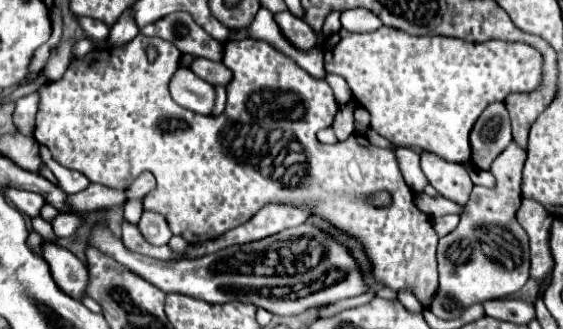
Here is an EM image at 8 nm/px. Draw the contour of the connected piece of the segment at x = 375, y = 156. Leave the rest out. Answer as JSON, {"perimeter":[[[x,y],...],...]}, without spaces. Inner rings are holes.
{"perimeter":[[[140,33],[138,37],[134,37],[132,43],[124,47],[96,49],[84,57],[74,59],[62,79],[46,83],[38,89],[40,101],[34,139],[40,145],[46,145],[60,165],[76,169],[84,173],[92,183],[100,183],[112,189],[128,189],[140,173],[154,173],[158,187],[144,197],[144,209],[162,213],[172,233],[184,237],[188,243],[202,243],[214,239],[250,221],[252,215],[256,215],[260,207],[270,201],[314,201],[318,203],[322,217],[362,241],[372,261],[376,281],[396,291],[402,287],[412,287],[416,297],[426,305],[426,301],[438,287],[438,235],[428,215],[418,211],[418,207],[412,203],[412,191],[400,175],[400,167],[392,149],[380,149],[370,143],[368,147],[364,147],[360,145],[358,135],[352,135],[344,143],[336,145],[322,145],[316,139],[316,133],[324,127],[330,127],[336,115],[336,101],[332,97],[330,85],[326,81],[310,77],[294,63],[294,59],[274,49],[266,41],[253,38],[229,40],[224,45],[224,65],[232,69],[234,83],[228,83],[228,101],[224,113],[218,117],[206,117],[184,109],[172,101],[168,81],[179,68],[181,57],[181,52],[173,43],[158,37],[144,37]],[[148,45],[158,51],[154,63],[150,63],[146,57]],[[272,131],[288,131],[302,145],[304,157],[302,161],[292,163],[294,171],[290,173],[290,183],[272,177],[276,167],[274,163],[270,163],[270,157],[266,157],[266,149],[262,149],[268,143],[268,135]],[[382,189],[392,193],[392,207],[376,209],[362,201],[370,193]]]}

